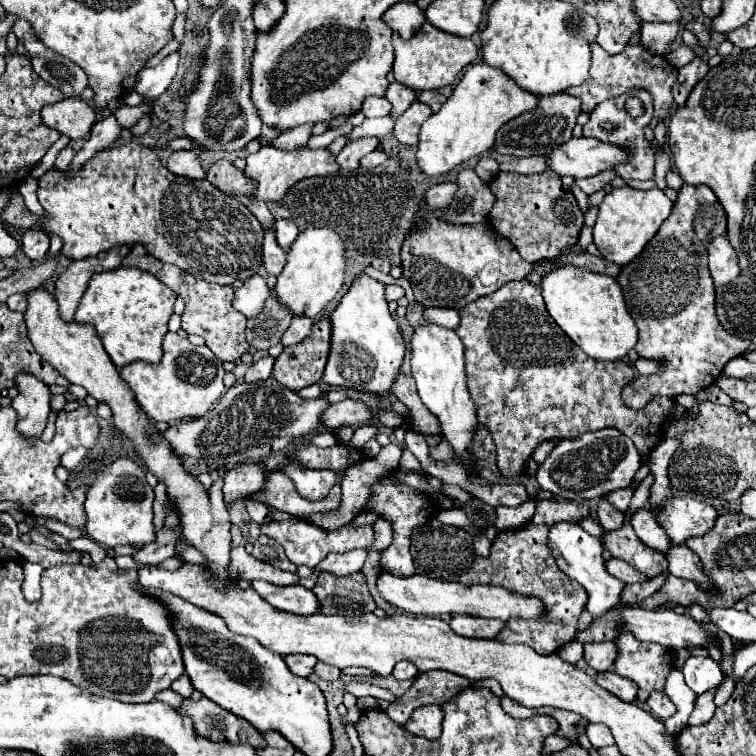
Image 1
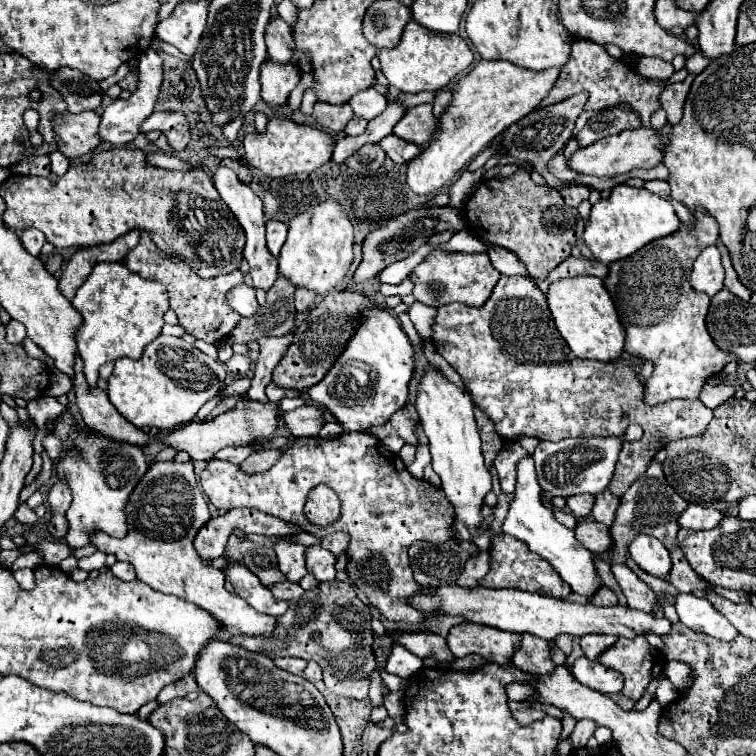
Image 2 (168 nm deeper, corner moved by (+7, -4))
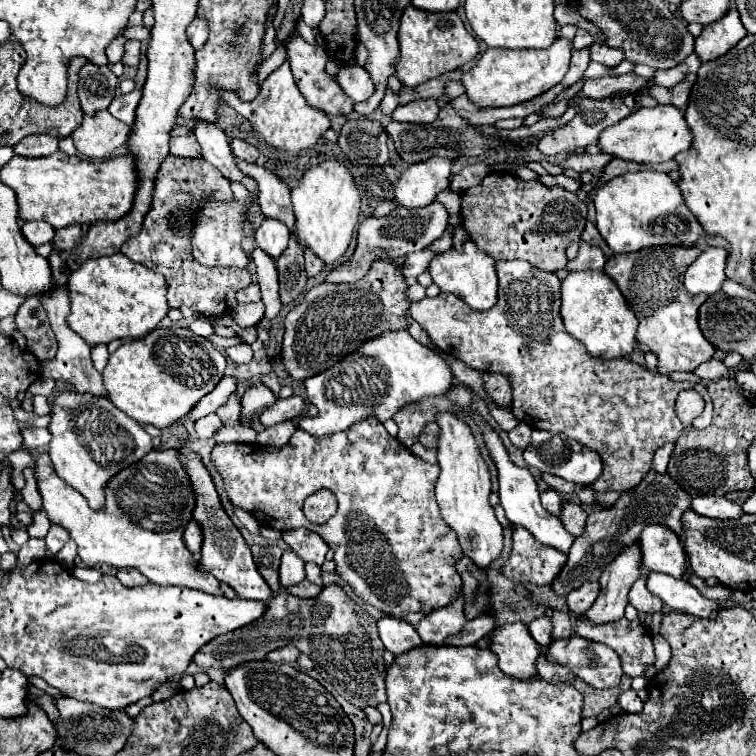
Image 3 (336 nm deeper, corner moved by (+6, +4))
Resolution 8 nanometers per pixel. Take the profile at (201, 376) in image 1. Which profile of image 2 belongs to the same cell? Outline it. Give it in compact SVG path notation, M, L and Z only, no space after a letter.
M160 334L158 340L148 344L148 348L144 350L140 360L132 360L132 358L116 360L116 368L114 368L112 376L108 378L106 394L108 394L110 402L114 404L114 408L126 420L130 420L136 428L156 428L160 432L172 432L172 430L192 422L194 416L198 414L198 410L208 400L212 400L218 394L218 390L222 390L224 380L226 380L226 366L222 362L206 356L194 344L188 344L182 338Z

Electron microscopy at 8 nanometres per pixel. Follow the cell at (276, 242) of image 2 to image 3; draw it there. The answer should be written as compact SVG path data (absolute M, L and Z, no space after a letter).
M263 218L261 226L257 228L255 234L257 244L271 256L271 258L279 258L281 252L287 248L289 242L289 228L275 218Z

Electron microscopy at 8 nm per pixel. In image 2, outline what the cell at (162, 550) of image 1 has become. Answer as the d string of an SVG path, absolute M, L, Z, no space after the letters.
M116 562L112 568L112 574L118 578L118 580L124 580L124 582L130 582L136 578L136 572L134 568L128 564L128 562Z

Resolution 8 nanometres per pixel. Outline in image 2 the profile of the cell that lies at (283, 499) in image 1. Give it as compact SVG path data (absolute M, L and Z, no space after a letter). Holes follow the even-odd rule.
M344 432L332 440L320 436L296 438L270 470L256 474L246 474L238 464L230 464L228 460L208 460L200 482L218 510L254 508L298 524L316 538L324 538L328 528L308 524L302 512L304 500L294 500L294 494L308 494L316 484L328 484L341 502L340 518L330 526L330 532L344 530L350 534L350 546L346 548L350 562L346 570L354 586L366 594L386 620L424 624L438 616L420 612L408 604L408 596L424 590L412 576L408 548L414 542L444 544L454 540L454 508L438 486L410 476L400 456L388 452L368 432ZM360 568L366 576L360 576Z

